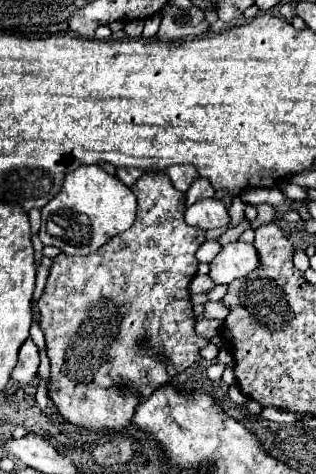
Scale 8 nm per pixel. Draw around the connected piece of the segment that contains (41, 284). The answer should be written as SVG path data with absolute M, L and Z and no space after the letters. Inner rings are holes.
M41 265L37 269L37 285L35 285L35 293L33 293L33 303L37 303L41 299L43 289L45 289L45 283L47 283L47 275L49 275L49 269Z

